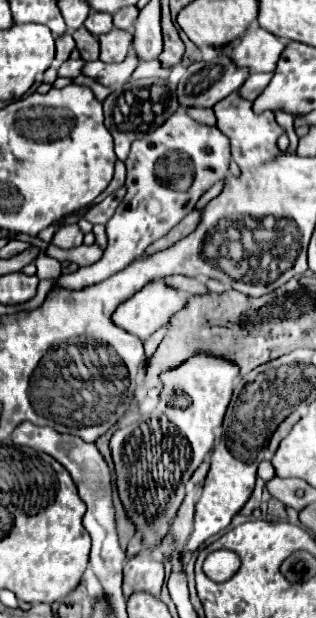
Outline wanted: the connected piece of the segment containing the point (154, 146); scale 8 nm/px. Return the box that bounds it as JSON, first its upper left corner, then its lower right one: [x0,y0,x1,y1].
[58,112,230,288]

